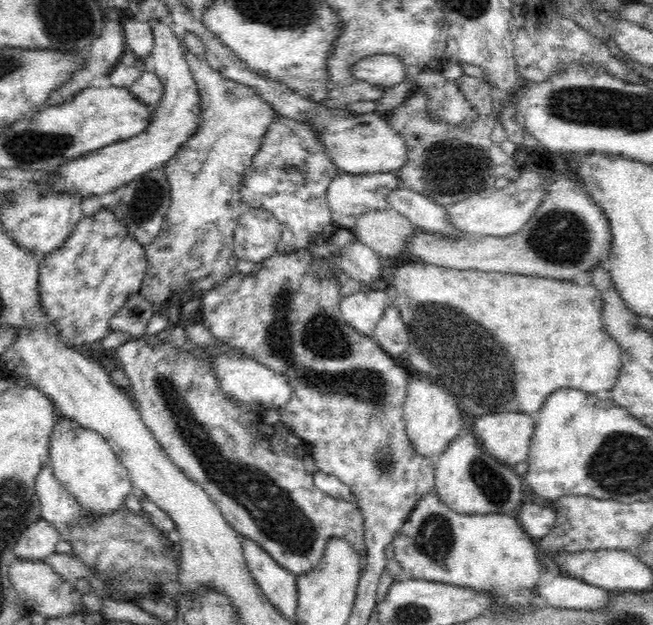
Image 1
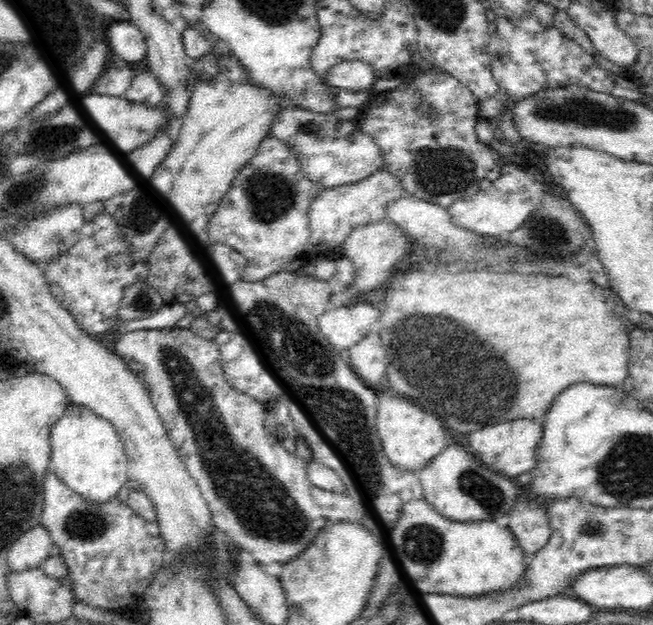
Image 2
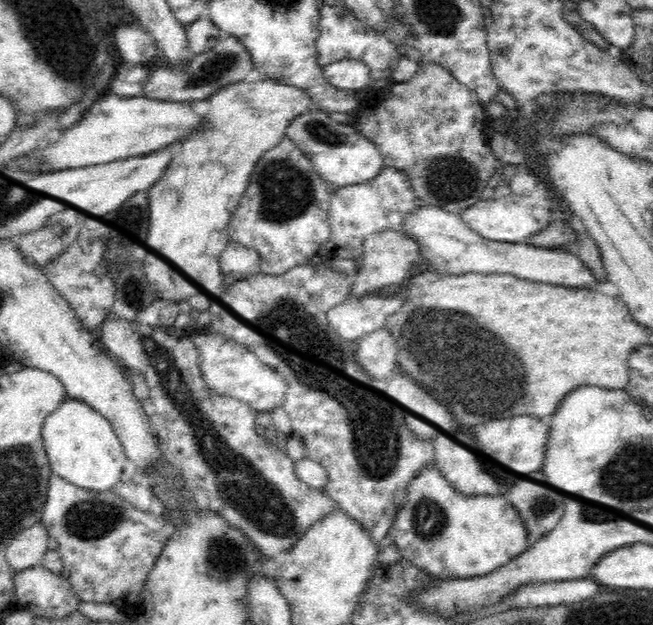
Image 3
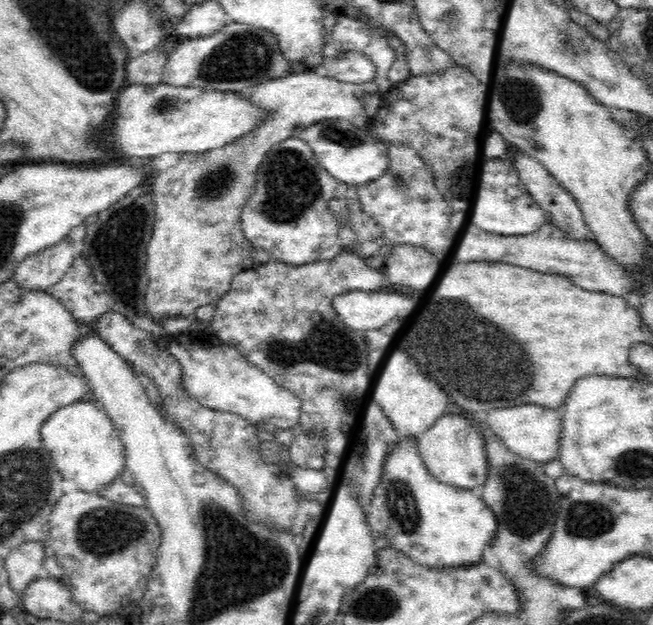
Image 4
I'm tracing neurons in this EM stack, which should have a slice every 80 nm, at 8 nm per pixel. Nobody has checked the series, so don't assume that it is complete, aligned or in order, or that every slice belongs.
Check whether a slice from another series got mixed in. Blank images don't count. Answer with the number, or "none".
none

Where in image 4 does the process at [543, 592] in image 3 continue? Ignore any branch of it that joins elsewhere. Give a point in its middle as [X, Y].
[404, 609]

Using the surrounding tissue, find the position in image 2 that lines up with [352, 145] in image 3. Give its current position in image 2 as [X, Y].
[346, 145]

